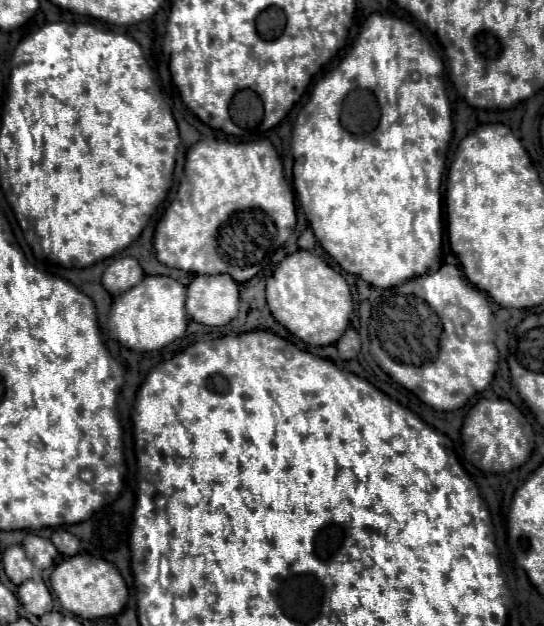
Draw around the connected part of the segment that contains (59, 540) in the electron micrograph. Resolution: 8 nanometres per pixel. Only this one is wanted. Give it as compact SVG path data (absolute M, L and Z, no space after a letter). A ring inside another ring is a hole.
M55 530L51 536L51 542L65 558L75 556L79 552L79 538L67 530Z

